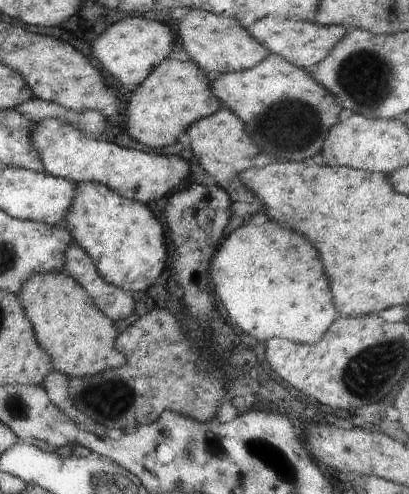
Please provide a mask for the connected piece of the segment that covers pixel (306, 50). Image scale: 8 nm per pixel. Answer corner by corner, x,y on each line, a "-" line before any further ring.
276,16
265,17
246,27
246,31
260,43
264,45
270,54
280,55
282,59
294,63
294,65
310,71
315,66
324,61
332,49
334,43
344,35
342,27
322,27
316,25
314,21
307,22
304,20
294,21
292,19
278,18

